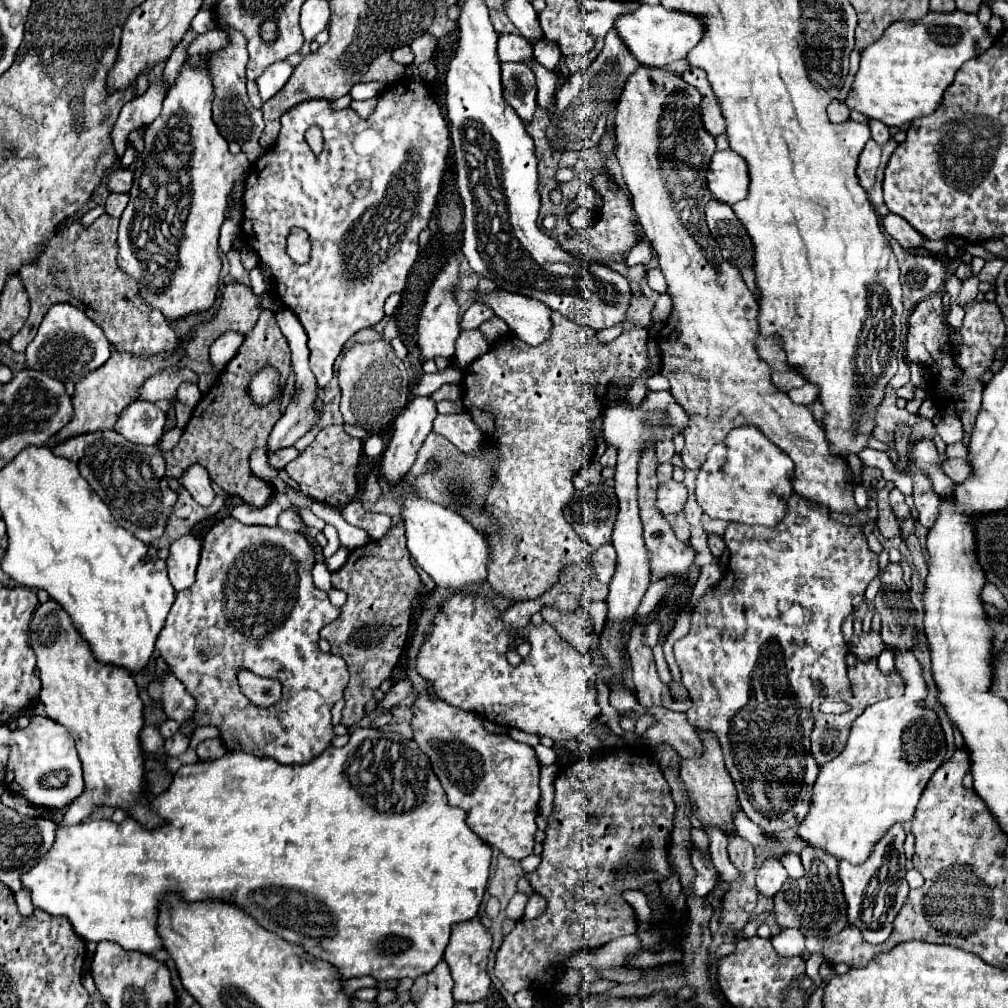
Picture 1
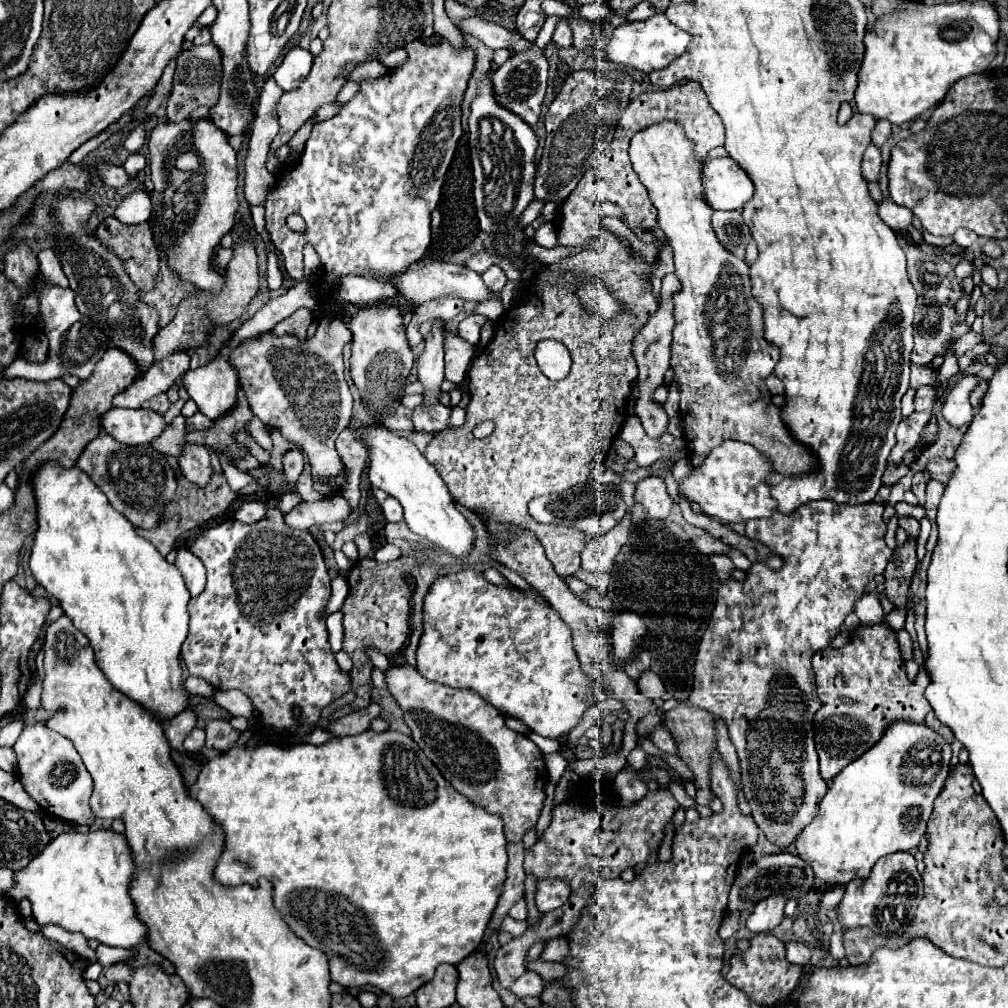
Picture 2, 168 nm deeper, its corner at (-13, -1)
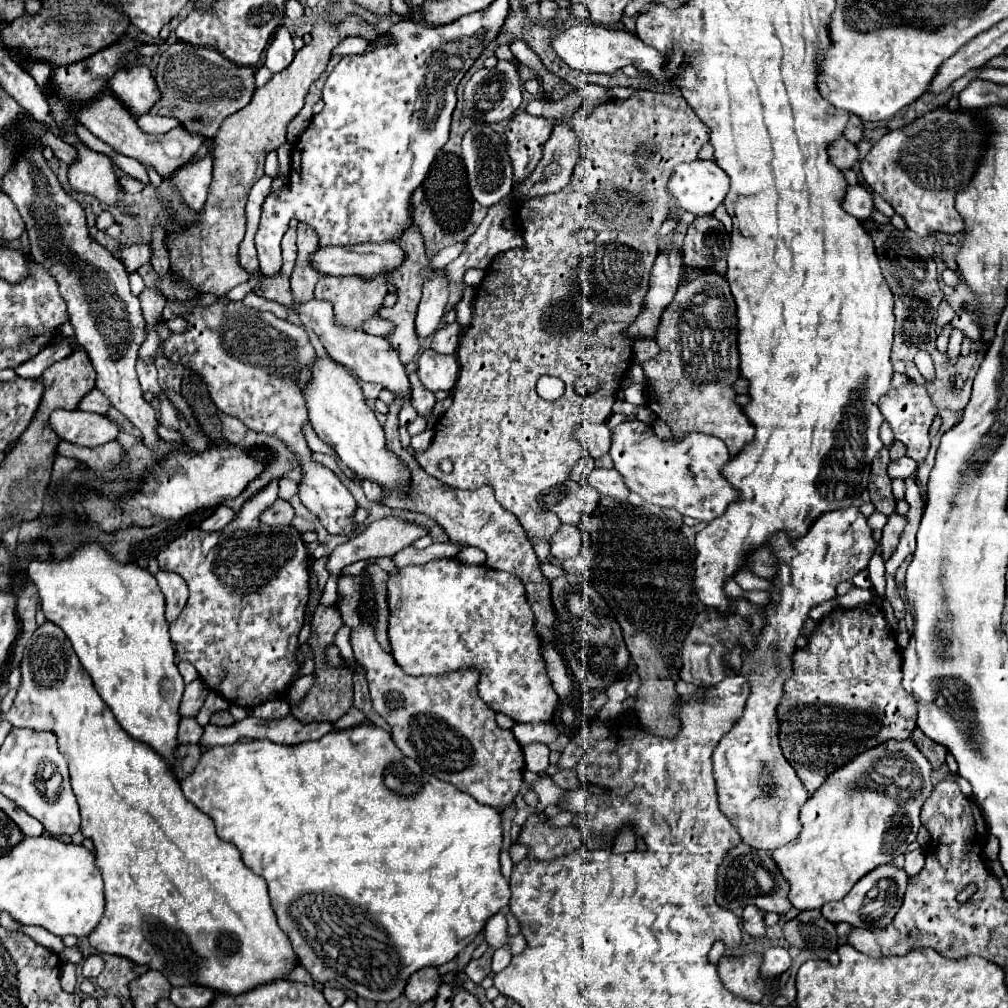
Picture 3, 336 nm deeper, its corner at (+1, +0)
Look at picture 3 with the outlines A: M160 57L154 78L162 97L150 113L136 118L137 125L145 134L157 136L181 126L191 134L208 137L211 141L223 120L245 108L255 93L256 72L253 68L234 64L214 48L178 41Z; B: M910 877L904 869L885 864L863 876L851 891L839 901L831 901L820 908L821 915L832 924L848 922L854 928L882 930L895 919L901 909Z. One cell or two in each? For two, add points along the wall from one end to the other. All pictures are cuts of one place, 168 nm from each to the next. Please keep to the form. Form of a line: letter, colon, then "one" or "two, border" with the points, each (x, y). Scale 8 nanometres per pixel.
A: two, border (150, 113), (174, 117), (181, 125)
B: one

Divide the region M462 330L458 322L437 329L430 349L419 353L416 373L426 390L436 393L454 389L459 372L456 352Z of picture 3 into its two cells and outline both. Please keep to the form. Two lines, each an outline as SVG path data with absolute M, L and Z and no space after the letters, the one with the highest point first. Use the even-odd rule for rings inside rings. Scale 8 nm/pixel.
M458 322L437 329L432 335L433 342L431 342L430 350L441 355L456 355L462 330Z
M426 349L418 358L416 373L426 390L436 393L454 389L459 372L456 355L441 355Z

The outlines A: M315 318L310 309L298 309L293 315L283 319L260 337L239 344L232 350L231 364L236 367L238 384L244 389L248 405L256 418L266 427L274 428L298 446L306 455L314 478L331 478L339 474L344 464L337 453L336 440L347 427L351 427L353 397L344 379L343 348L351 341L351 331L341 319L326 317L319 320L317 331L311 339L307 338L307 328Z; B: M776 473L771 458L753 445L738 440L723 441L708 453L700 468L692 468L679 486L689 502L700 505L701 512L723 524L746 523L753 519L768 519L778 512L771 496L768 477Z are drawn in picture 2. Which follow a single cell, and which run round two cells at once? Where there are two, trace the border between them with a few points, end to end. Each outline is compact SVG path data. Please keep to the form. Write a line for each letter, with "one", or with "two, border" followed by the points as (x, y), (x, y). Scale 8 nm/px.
A: two, border (270, 332), (275, 335), (290, 333), (301, 340), (308, 338)
B: one

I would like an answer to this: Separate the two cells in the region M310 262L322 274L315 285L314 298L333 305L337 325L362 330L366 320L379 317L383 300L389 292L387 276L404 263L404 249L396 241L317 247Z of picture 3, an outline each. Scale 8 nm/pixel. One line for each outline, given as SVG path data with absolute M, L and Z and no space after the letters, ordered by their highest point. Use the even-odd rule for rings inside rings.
M396 241L388 243L363 243L357 245L317 247L310 262L322 275L361 276L362 279L376 279L377 275L391 274L404 263L404 249Z
M322 275L314 288L316 300L329 301L333 305L336 324L340 327L362 330L362 325L372 317L379 317L383 308L383 300L389 292L387 276L377 275L376 279L362 279L361 276L331 276Z

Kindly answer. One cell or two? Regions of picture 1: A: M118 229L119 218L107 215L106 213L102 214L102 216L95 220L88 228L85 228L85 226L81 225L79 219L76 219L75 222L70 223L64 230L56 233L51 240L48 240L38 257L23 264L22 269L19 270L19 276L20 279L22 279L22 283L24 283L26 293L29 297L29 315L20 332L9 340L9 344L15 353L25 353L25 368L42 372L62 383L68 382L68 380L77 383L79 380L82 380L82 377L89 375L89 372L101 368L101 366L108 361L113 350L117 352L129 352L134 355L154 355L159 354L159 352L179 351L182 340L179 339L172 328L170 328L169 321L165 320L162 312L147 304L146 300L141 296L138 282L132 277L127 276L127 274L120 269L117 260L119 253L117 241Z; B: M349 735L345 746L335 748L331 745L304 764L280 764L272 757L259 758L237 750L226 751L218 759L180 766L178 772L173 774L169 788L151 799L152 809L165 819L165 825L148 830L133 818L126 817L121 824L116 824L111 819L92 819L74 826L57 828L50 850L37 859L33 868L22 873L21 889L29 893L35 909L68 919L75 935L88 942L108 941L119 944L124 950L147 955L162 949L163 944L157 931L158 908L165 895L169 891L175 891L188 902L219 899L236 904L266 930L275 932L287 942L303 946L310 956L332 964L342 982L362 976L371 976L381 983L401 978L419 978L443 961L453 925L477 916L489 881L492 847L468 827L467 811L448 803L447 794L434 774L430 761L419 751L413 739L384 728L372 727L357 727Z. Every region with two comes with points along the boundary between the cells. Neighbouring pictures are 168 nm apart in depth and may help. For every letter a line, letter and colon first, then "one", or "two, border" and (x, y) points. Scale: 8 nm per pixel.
A: two, border (114, 349), (99, 327), (79, 307), (61, 301), (52, 303), (46, 309), (25, 352)
B: one

